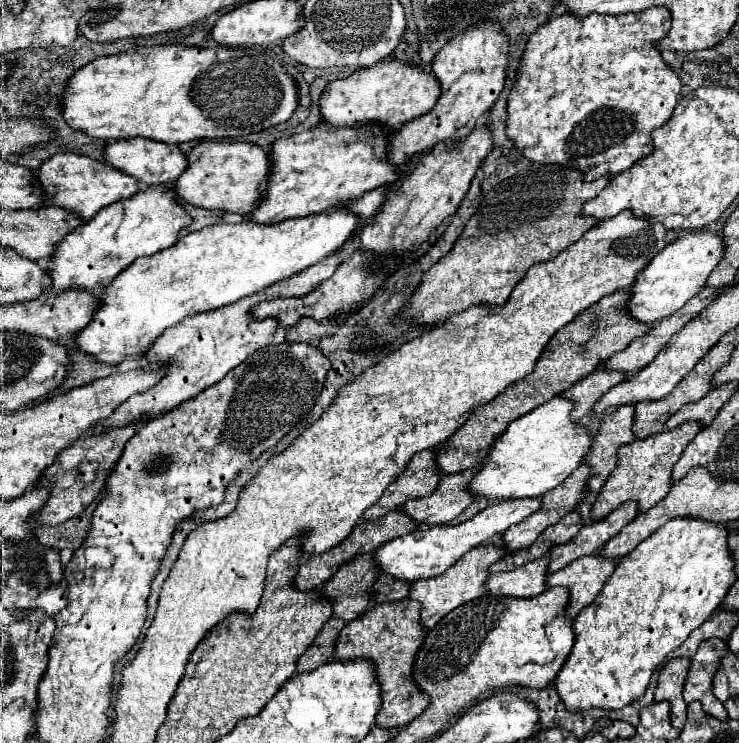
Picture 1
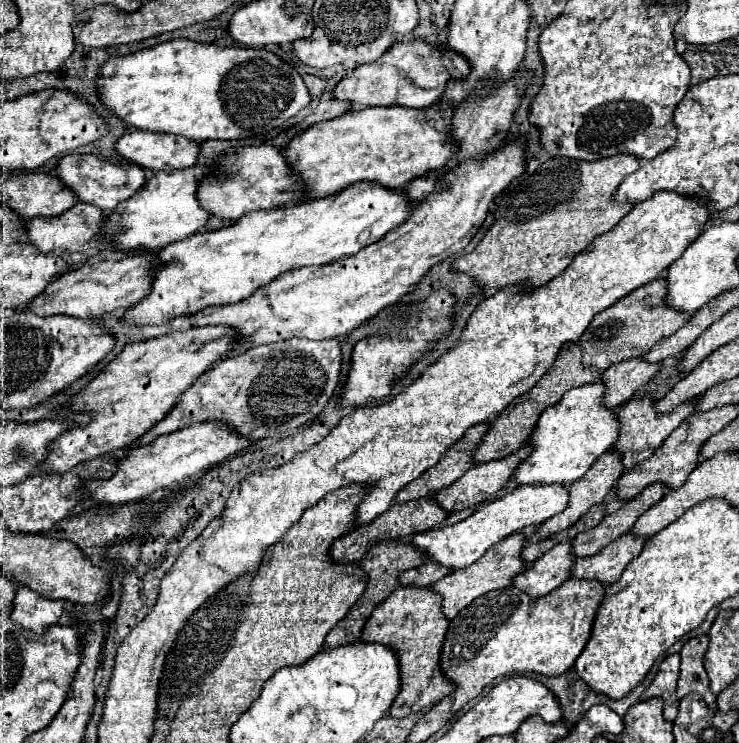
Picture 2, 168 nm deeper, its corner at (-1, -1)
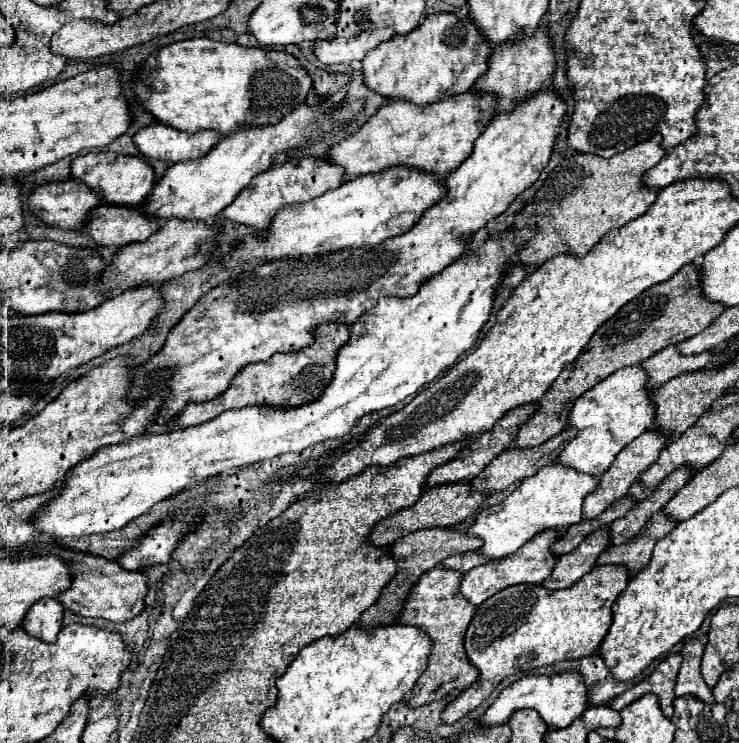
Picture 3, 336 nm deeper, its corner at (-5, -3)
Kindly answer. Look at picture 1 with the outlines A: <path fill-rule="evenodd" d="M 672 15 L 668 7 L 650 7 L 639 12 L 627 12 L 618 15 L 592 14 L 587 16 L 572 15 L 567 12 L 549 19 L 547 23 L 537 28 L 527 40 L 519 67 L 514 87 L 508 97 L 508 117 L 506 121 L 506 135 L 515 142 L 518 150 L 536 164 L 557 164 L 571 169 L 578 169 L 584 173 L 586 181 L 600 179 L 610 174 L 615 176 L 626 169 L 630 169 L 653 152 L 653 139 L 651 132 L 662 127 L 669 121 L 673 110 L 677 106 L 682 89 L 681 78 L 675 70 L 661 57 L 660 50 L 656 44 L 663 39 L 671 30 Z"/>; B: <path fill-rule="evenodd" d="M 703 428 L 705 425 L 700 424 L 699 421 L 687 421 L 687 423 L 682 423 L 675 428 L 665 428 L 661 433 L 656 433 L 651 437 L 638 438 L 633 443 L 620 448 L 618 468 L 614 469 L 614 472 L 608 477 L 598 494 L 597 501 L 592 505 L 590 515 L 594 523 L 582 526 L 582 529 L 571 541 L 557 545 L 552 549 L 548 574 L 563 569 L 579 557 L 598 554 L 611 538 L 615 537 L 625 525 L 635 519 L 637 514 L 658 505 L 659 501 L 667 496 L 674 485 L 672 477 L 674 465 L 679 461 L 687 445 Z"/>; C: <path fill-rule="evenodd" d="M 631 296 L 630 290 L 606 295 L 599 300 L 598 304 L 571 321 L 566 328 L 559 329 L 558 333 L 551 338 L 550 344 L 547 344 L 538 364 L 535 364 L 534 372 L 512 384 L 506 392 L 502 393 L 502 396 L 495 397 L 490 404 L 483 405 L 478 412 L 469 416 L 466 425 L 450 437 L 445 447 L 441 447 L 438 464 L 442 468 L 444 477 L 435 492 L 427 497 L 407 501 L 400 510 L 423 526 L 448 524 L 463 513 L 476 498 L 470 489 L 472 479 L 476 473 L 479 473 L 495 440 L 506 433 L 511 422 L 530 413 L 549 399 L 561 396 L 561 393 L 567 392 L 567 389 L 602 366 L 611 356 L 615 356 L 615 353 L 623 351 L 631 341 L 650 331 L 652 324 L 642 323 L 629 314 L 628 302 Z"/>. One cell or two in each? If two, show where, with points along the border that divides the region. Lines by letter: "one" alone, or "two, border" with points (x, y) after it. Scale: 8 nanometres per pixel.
A: one
B: two, border (640, 511), (635, 500), (627, 500), (604, 517), (594, 520)
C: two, border (481, 464), (462, 470), (444, 475)

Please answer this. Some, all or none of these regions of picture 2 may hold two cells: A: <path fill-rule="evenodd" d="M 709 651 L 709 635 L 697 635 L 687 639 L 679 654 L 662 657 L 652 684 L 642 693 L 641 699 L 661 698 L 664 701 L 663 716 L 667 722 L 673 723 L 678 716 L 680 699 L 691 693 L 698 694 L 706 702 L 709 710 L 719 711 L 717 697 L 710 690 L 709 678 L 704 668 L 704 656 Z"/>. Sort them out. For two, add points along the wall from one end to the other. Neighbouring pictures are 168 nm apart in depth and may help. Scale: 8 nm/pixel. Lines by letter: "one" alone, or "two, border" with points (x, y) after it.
A: two, border (679, 654), (679, 673), (675, 689), (676, 696), (679, 699)

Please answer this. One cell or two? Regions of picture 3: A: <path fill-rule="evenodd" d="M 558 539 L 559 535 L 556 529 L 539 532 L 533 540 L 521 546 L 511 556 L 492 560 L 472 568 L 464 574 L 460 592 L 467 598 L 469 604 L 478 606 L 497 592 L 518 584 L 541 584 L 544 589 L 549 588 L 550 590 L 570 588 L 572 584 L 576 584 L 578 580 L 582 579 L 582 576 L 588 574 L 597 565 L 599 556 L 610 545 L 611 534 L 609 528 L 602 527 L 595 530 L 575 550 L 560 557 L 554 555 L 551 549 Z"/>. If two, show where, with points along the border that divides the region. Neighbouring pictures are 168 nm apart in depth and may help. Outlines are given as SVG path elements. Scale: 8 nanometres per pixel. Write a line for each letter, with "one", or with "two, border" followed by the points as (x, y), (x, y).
A: two, border (559, 557), (555, 561), (551, 573), (540, 583)

